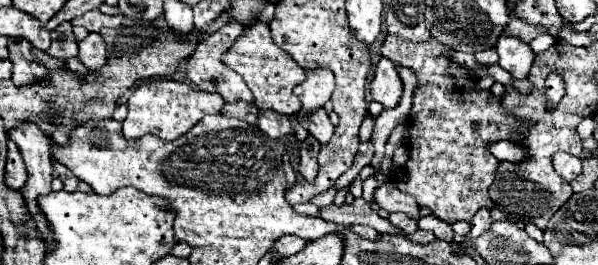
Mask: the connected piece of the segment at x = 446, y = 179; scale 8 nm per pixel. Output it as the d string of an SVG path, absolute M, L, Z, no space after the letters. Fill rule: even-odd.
M388 34L380 52L392 62L412 68L418 76L408 132L412 154L404 166L404 178L400 178L396 186L448 224L472 220L480 206L492 208L488 186L492 184L498 160L488 152L486 144L494 140L514 140L520 132L526 132L526 126L518 124L516 118L512 120L512 116L500 108L500 102L490 98L490 92L476 92L470 70L454 64L448 58L450 50L434 38L414 44ZM474 124L478 124L476 130L472 128Z

